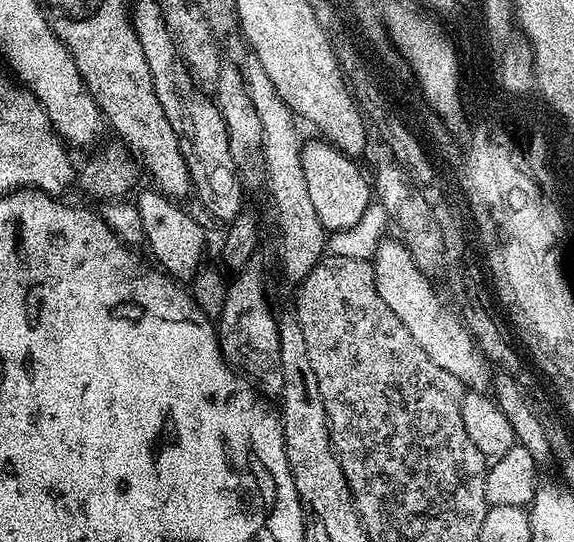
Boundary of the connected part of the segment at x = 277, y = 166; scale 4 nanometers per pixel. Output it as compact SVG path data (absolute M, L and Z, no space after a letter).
M245 52L239 61L239 69L251 96L251 104L255 104L255 112L259 112L259 120L263 124L263 186L269 189L269 198L277 209L277 226L281 229L281 270L285 274L294 274L294 279L300 280L317 266L326 253L327 231L315 213L311 195L307 193L307 180L303 177L301 163L303 138L297 135L299 122L279 92L275 92L271 76L267 76L263 64L259 64L252 52Z

